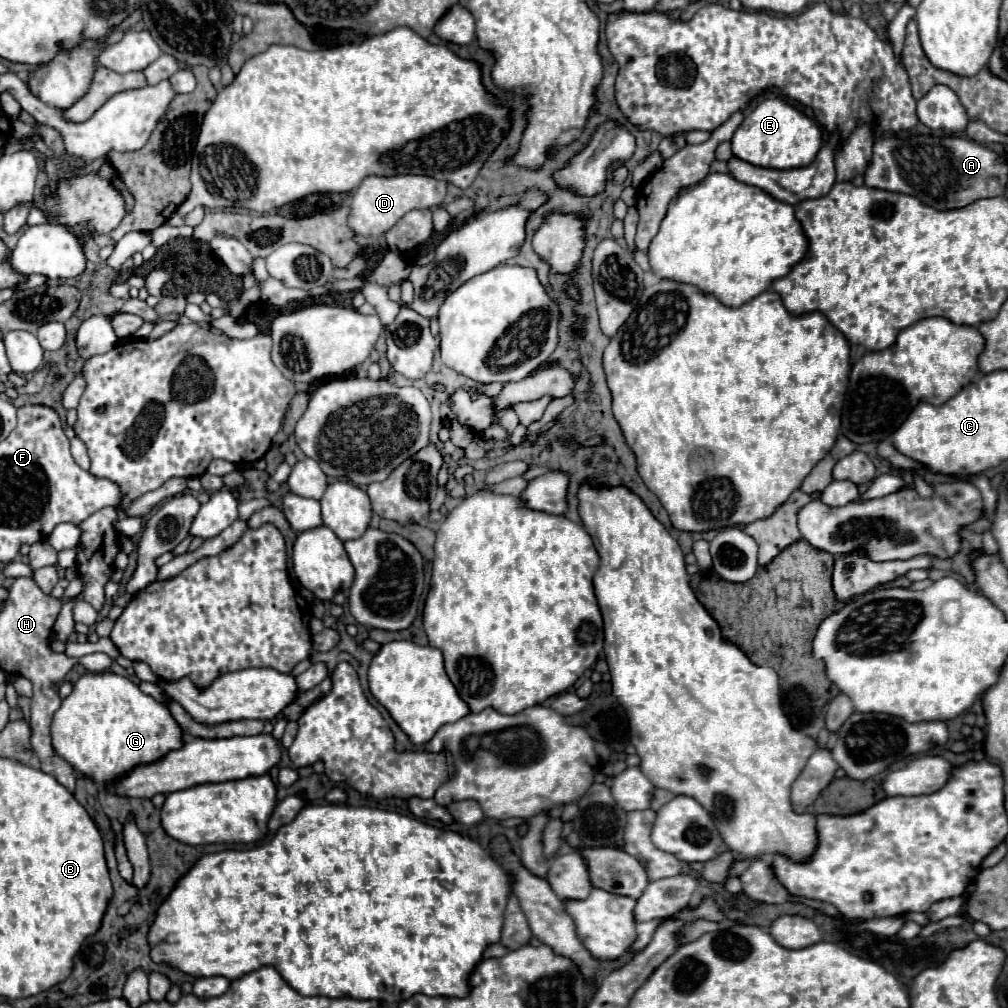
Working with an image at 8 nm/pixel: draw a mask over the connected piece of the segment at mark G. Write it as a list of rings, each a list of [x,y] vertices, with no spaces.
[[[87,673],[79,677],[71,695],[63,699],[61,707],[53,715],[51,737],[55,753],[63,757],[77,773],[91,777],[99,785],[125,775],[133,765],[157,761],[167,751],[183,745],[183,731],[169,715],[169,709],[157,703],[151,695],[145,695],[131,679],[117,673]]]

